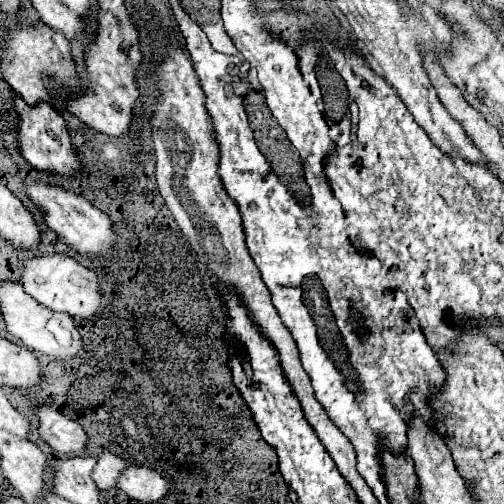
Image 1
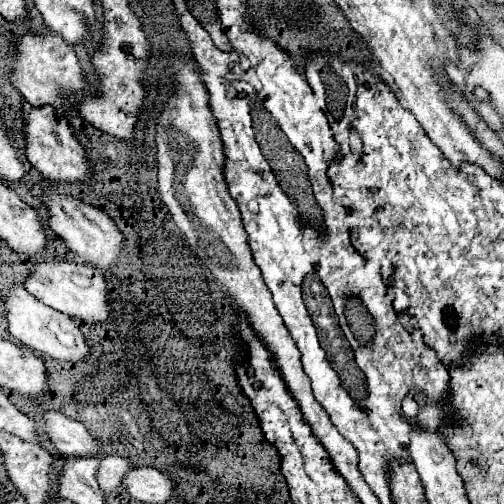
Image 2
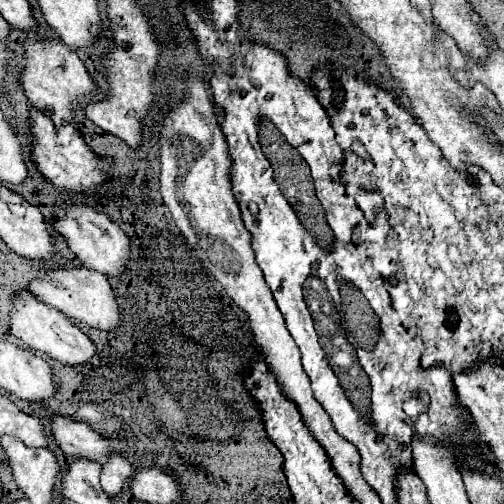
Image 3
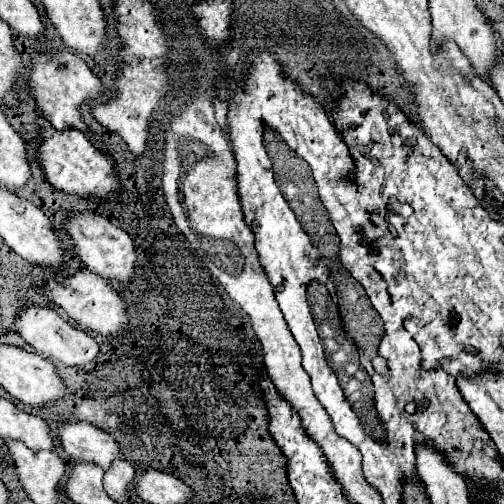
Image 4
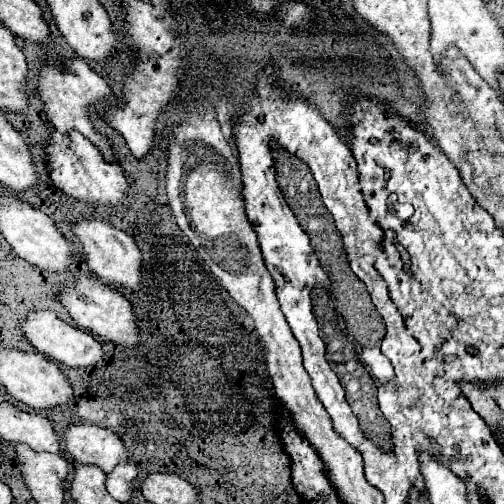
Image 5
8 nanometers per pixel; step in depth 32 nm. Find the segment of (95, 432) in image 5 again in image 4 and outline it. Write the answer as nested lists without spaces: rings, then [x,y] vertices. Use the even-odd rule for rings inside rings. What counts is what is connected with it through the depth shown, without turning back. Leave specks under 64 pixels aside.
[[[68,422],[60,428],[58,438],[74,462],[92,462],[108,470],[116,458],[122,458],[122,446],[116,438],[90,422]]]

